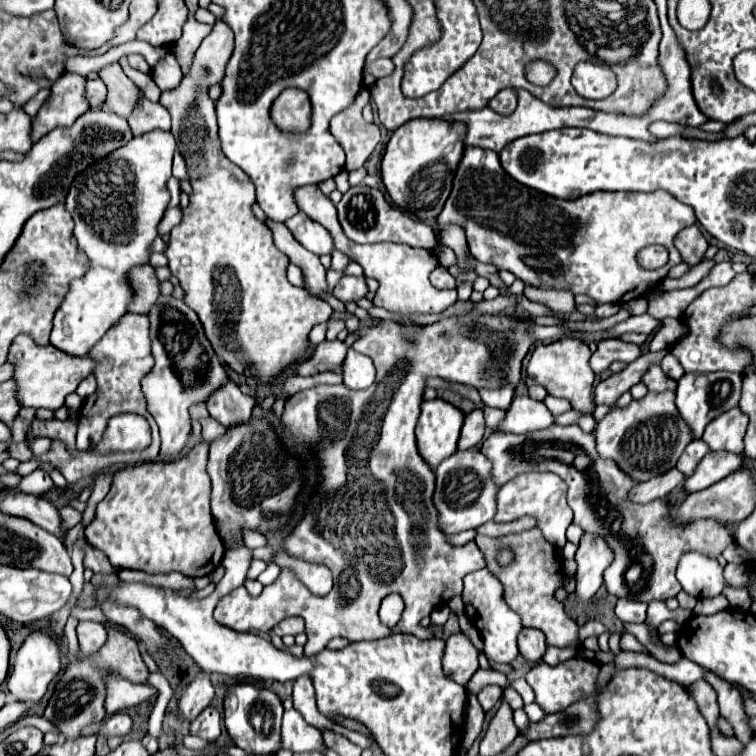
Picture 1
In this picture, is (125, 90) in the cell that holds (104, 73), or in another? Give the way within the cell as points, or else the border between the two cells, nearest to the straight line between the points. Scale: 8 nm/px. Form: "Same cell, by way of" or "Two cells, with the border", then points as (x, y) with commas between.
Same cell, by way of (115, 80)

